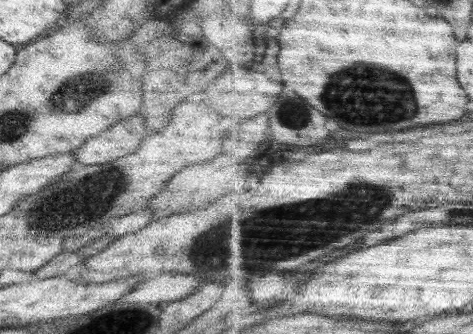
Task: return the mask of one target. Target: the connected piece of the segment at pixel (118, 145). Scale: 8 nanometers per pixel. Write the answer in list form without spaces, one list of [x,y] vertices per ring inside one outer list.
[[[132,115],[114,123],[110,129],[102,131],[100,135],[86,139],[86,143],[74,151],[76,162],[82,165],[100,165],[114,159],[120,159],[132,153],[144,135],[142,117]]]

